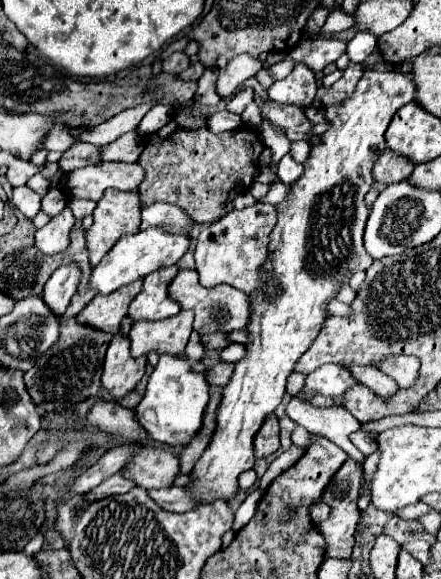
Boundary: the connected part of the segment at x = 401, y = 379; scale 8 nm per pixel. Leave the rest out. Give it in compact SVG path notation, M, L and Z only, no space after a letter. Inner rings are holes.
M391 356L379 364L379 370L389 374L401 388L409 388L419 372L419 360L415 356Z

